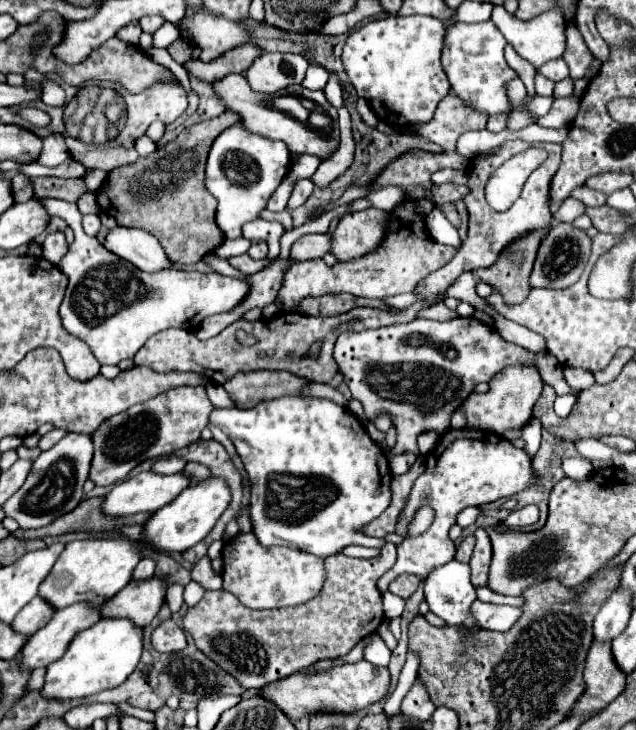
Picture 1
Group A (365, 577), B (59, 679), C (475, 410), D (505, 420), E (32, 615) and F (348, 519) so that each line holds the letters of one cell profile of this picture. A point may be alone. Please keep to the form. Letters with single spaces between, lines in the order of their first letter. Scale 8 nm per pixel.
A
B
C D
E
F

